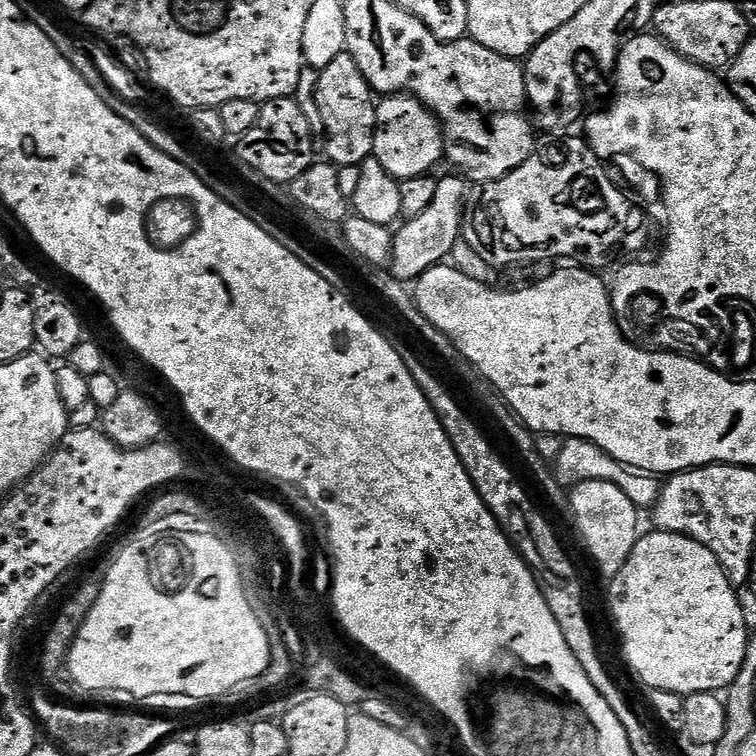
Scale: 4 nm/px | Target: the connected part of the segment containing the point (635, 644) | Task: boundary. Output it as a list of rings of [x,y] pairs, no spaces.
[[[645,531],[637,539],[630,558],[626,558],[626,566],[622,566],[622,570],[618,570],[618,574],[611,577],[609,583],[612,585],[608,588],[608,608],[612,611],[612,620],[616,623],[617,630],[620,631],[620,640],[624,643],[624,656],[628,659],[633,674],[645,684],[645,689],[670,690],[683,697],[693,696],[699,692],[723,693],[734,682],[734,678],[738,678],[738,670],[742,670],[742,658],[746,658],[746,646],[748,645],[750,625],[748,625],[747,618],[744,617],[744,608],[740,605],[739,598],[736,597],[739,596],[738,590],[730,582],[730,578],[726,578],[718,558],[714,558],[713,552],[706,550],[702,542],[694,542],[694,538],[673,532],[651,531],[648,533]]]

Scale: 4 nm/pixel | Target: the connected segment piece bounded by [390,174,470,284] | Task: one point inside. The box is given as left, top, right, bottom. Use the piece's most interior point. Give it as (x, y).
(422, 242)

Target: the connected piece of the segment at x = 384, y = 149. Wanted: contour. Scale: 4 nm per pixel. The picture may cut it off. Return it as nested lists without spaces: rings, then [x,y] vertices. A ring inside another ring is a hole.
[[[388,94],[376,105],[376,137],[372,147],[375,158],[391,176],[402,181],[429,175],[444,155],[444,130],[435,114],[407,94]]]

